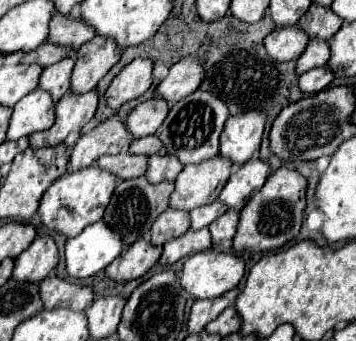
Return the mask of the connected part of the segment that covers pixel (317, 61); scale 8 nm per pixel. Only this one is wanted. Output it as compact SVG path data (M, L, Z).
M311 39L309 41L309 47L305 49L305 53L297 59L297 73L303 75L305 71L309 71L313 67L327 65L329 57L331 57L329 43L323 41L323 39Z

